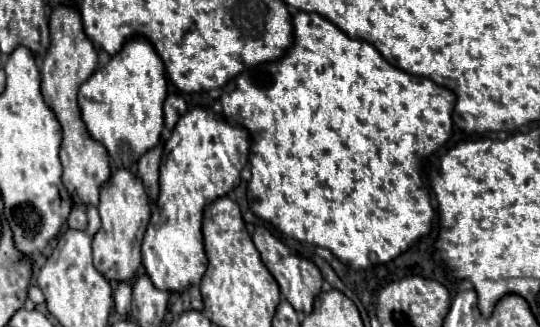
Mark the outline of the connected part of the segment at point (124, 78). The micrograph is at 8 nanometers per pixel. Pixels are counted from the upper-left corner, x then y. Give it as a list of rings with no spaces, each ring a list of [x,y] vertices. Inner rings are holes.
[[[142,37],[130,39],[104,69],[92,73],[78,93],[78,107],[88,135],[106,147],[114,167],[130,169],[146,151],[158,145],[164,129],[164,101],[164,63]]]

